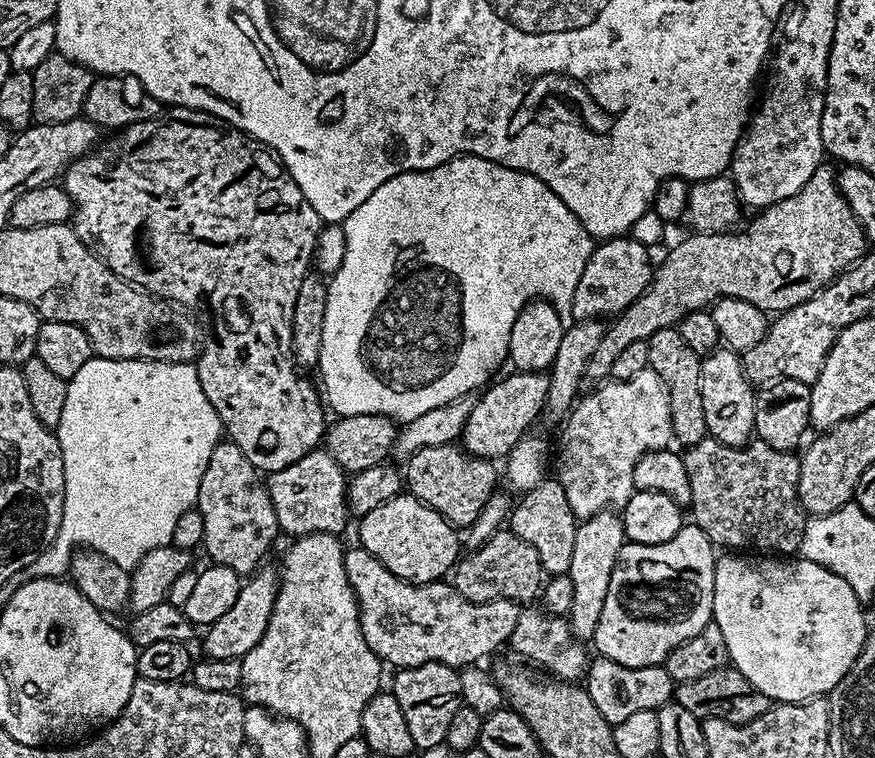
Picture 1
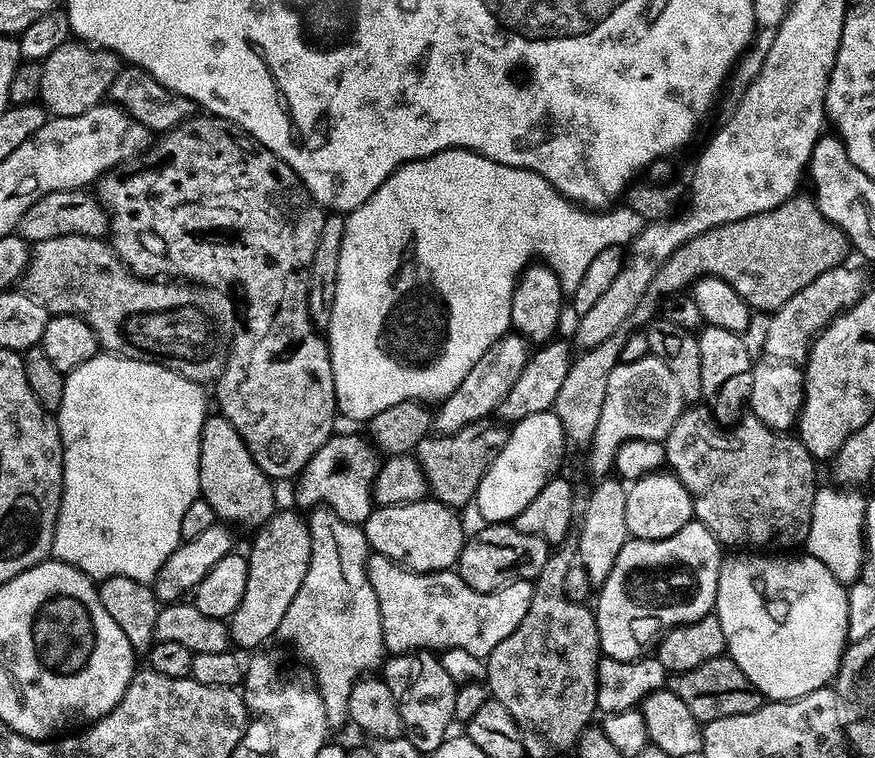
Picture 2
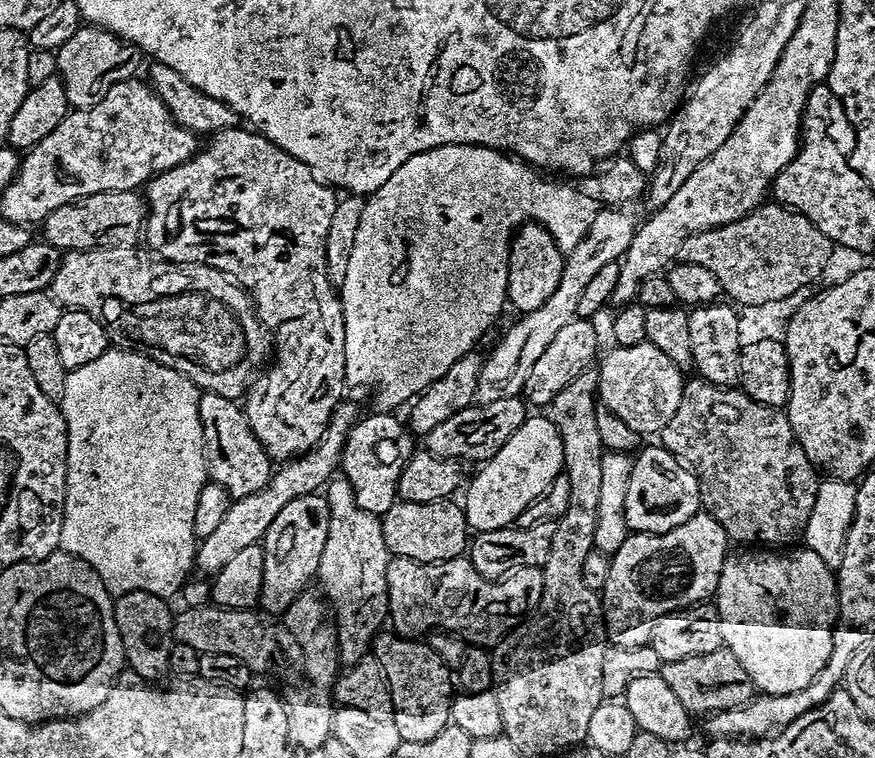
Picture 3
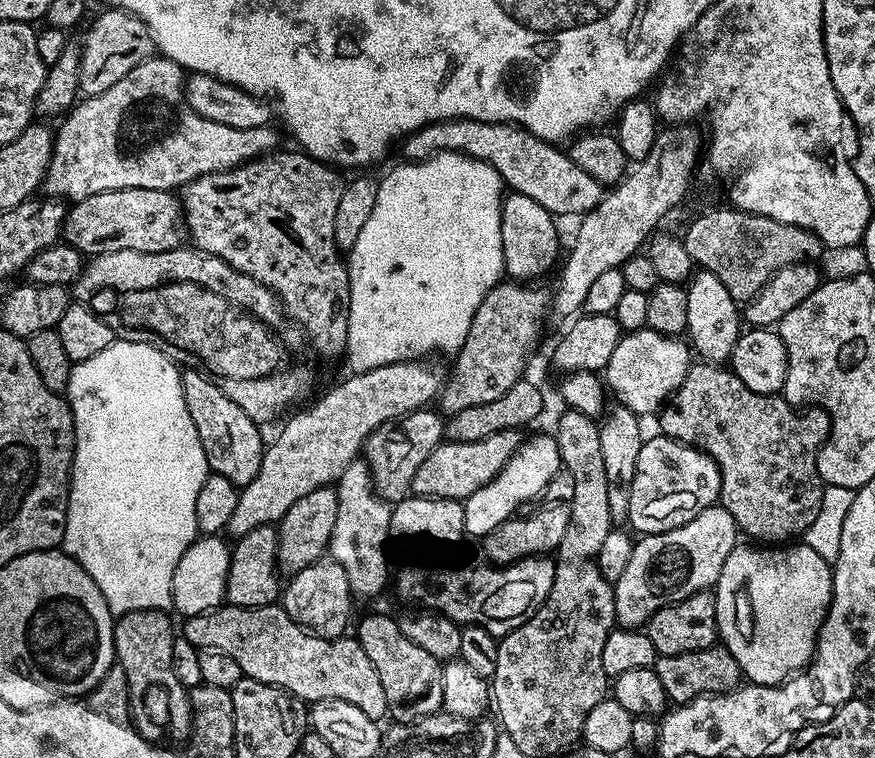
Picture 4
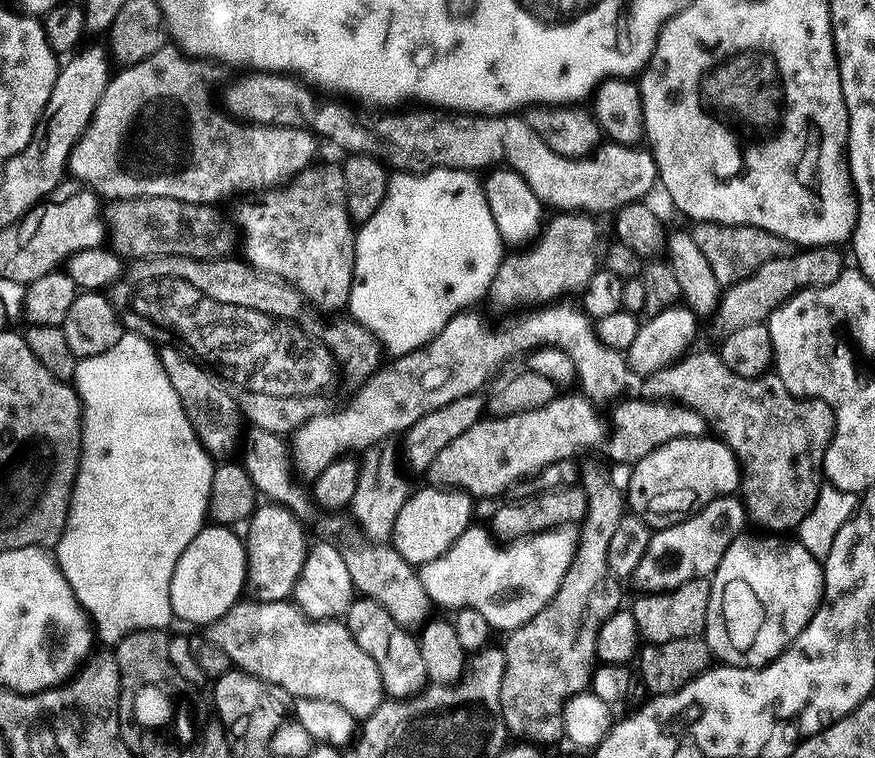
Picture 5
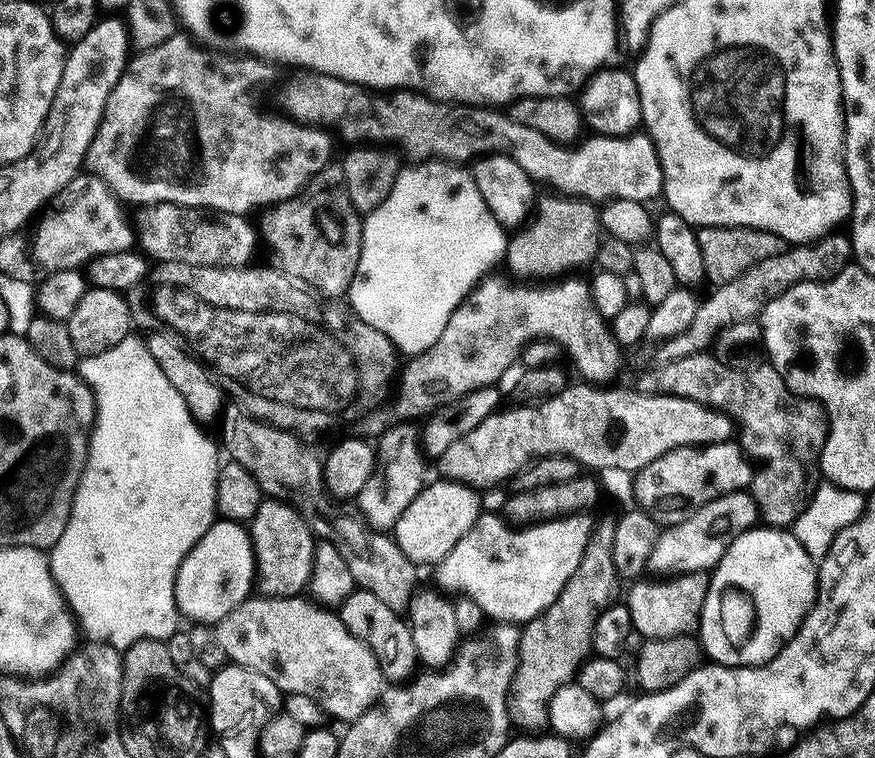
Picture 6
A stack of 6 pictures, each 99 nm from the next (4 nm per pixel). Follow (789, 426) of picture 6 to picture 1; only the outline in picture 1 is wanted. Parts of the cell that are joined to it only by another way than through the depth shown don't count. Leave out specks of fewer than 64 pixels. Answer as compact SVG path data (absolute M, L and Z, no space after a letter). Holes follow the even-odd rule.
M705 438L697 444L687 445L682 457L686 466L686 478L690 480L691 519L713 545L721 549L724 547L724 550L753 548L756 551L753 553L756 554L779 554L784 558L799 553L806 523L806 513L796 499L800 473L799 455L774 450L759 442L743 448L731 448L717 440Z

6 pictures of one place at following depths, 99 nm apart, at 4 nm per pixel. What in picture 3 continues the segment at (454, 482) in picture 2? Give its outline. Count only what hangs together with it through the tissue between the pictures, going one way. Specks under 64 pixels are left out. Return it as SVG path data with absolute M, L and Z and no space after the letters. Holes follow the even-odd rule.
M520 396L510 398L498 398L498 402L489 404L477 404L475 402L467 408L458 410L458 414L450 414L446 422L434 426L422 437L422 444L427 451L444 460L478 460L485 462L498 453L498 450L505 446L507 440L530 415L530 408Z

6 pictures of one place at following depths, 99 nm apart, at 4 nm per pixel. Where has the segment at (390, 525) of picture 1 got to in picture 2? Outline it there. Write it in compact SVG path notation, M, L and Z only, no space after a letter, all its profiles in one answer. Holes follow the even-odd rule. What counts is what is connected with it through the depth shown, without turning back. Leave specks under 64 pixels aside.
M425 498L409 504L373 507L362 527L372 552L389 556L395 564L401 564L412 572L442 572L451 569L460 559L462 535L460 536L460 520L456 516L459 515L454 514L453 509L438 506L435 500Z

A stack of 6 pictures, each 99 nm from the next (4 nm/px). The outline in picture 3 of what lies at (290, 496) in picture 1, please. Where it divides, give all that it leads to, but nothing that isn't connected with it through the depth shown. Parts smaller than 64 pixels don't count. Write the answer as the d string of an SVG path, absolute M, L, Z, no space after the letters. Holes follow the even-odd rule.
M388 410L376 411L380 412L366 417L365 420L364 417L357 419L353 424L344 440L338 468L343 479L352 488L352 493L356 495L357 506L379 518L386 510L390 510L392 504L397 503L396 477L405 461L405 457L400 456L400 444L410 443L414 436L402 423L399 415Z

